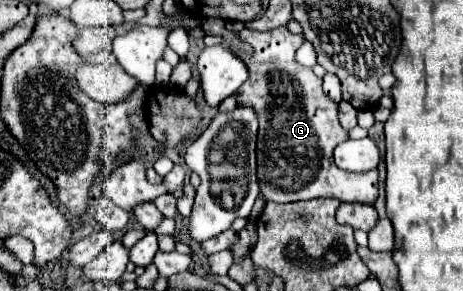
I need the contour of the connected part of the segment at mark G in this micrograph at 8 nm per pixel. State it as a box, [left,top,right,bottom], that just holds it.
[233,27,377,205]

